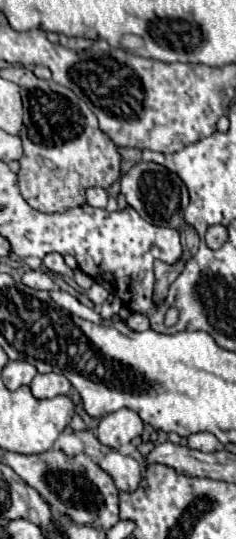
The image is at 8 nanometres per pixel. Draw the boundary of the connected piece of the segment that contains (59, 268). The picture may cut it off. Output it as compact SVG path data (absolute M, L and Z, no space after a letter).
M55 252L53 254L47 254L43 258L43 264L47 266L47 270L51 270L55 274L61 274L71 278L74 276L74 270L63 262L63 256L61 254L55 254Z

